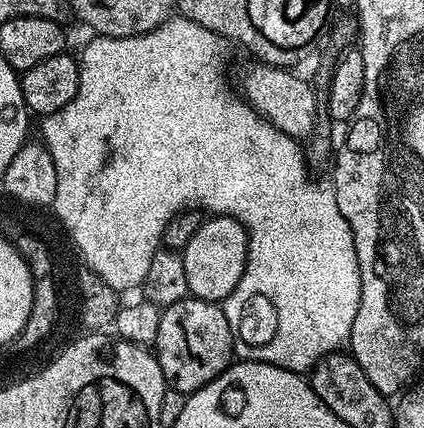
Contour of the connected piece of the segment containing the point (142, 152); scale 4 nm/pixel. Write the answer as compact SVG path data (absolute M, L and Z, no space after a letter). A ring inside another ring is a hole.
M170 17L155 29L135 37L93 37L82 49L81 55L79 54L79 89L75 97L67 101L67 105L63 105L63 109L59 109L54 115L44 116L40 120L40 138L51 153L51 161L55 161L57 184L51 211L57 214L58 221L69 230L74 245L85 258L82 259L84 266L89 267L118 293L125 293L132 287L140 288L144 284L151 257L155 257L155 253L162 246L161 238L166 225L182 214L183 209L204 209L206 212L209 210L210 216L230 215L232 219L238 219L249 235L247 265L241 284L223 300L225 316L233 334L234 356L241 361L270 363L288 371L309 373L324 355L340 352L348 344L351 325L355 325L355 313L359 309L361 296L361 278L351 225L345 220L343 213L339 213L332 186L328 182L309 183L311 171L306 166L302 144L287 133L275 129L275 125L268 123L252 103L242 98L238 92L237 96L225 84L225 47L226 40L221 36L184 17ZM253 323L273 323L273 331L266 333L262 343L253 340Z

